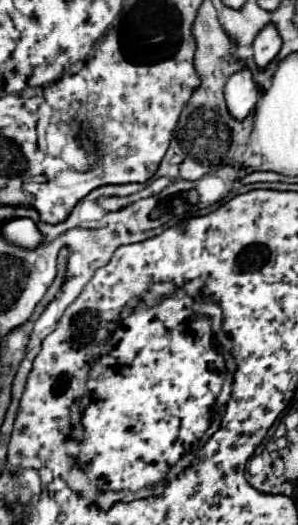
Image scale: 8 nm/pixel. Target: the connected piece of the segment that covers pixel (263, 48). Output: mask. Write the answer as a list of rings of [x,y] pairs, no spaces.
[[[266,25],[254,39],[254,61],[258,65],[258,69],[266,69],[270,65],[270,61],[278,55],[282,47],[282,41],[280,41],[280,35],[276,33],[276,27],[274,25]]]

